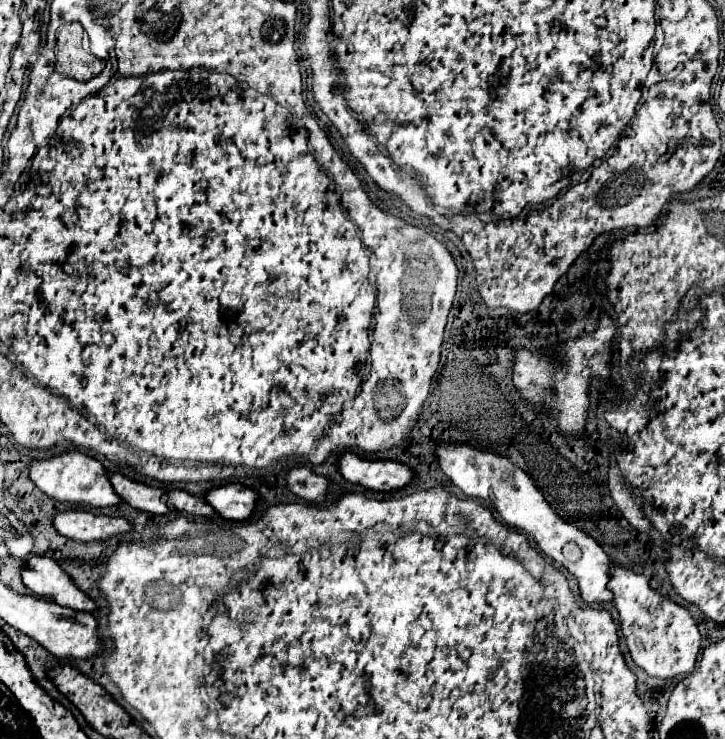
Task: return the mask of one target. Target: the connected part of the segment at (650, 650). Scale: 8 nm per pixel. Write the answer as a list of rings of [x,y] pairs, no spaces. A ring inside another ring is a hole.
[[[612,565],[612,579],[608,583],[614,593],[614,607],[620,613],[622,633],[628,641],[630,655],[638,667],[648,675],[660,679],[672,679],[676,675],[688,675],[696,667],[702,635],[688,609],[656,593],[644,575],[636,575],[630,569]]]

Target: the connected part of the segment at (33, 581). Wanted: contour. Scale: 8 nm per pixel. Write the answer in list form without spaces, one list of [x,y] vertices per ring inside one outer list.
[[[30,557],[22,569],[22,581],[36,595],[50,597],[58,605],[70,605],[70,609],[86,609],[88,613],[98,609],[94,599],[78,589],[74,579],[50,557]]]

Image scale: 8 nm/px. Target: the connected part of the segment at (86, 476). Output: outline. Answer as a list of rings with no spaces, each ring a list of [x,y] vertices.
[[[62,453],[48,461],[32,461],[30,467],[30,479],[38,489],[42,489],[48,497],[56,501],[68,501],[72,505],[88,505],[88,507],[116,507],[122,503],[118,493],[114,491],[106,469],[100,461],[84,455],[84,453]]]

